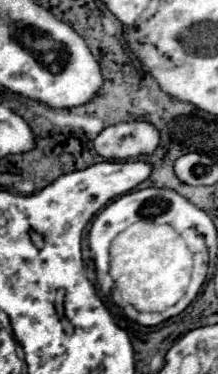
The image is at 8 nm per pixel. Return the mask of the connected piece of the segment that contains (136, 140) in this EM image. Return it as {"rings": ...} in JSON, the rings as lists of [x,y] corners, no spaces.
{"rings":[[[126,121],[110,125],[94,139],[94,149],[98,155],[120,161],[152,155],[158,145],[160,133],[148,121]]]}

